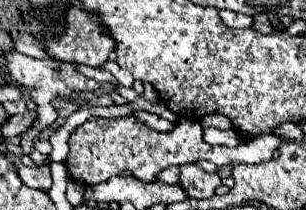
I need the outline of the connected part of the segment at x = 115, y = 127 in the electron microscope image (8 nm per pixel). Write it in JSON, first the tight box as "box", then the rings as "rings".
{"box":[64,115,282,185],"rings":[[[132,115],[124,117],[124,119],[114,119],[114,121],[106,121],[106,119],[88,119],[86,123],[82,123],[80,127],[76,127],[72,133],[70,133],[70,139],[68,139],[68,147],[70,147],[70,153],[64,161],[68,173],[70,173],[70,179],[72,181],[78,181],[82,185],[98,185],[102,181],[108,181],[110,177],[114,175],[120,175],[122,171],[130,171],[134,173],[136,179],[140,181],[154,181],[156,175],[166,169],[166,167],[172,167],[172,165],[184,165],[184,163],[196,163],[196,161],[210,161],[218,167],[228,165],[236,165],[236,163],[260,163],[260,161],[266,161],[272,157],[272,153],[280,147],[282,139],[276,137],[276,135],[260,135],[260,137],[254,137],[250,141],[246,141],[244,145],[238,145],[238,147],[212,147],[208,143],[204,143],[202,139],[202,127],[198,121],[192,121],[192,119],[182,119],[182,123],[176,123],[172,131],[168,133],[160,133],[160,131],[152,131],[144,125],[138,125],[136,119]]]}

